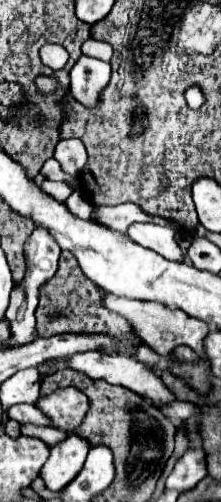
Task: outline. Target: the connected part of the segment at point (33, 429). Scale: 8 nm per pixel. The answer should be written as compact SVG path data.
M24 424L20 428L20 432L24 432L26 436L36 436L36 438L42 438L44 442L48 442L48 446L54 446L58 442L62 442L68 434L58 430L58 428L42 428L42 426L32 426L32 424Z

